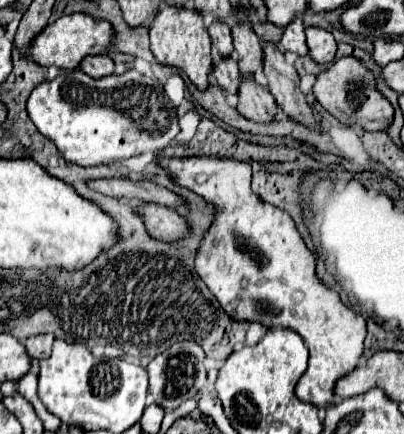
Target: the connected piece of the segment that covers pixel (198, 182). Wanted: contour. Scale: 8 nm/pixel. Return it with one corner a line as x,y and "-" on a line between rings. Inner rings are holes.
197,156
197,158
159,158
157,164
167,170
169,180
173,180
181,188
195,192
215,210
213,224
203,234
203,240
197,248
195,272
213,292
221,308
229,312
229,318
233,320
261,322
267,328
281,326
281,328
291,328
293,332
297,332
305,340
305,346
309,348
311,356
309,356
309,368
297,382
295,394
303,402
311,402
319,408
331,402
335,382
341,376
349,374
357,366
359,356
363,354
363,340
365,340
367,328
365,328
363,316
347,308
341,302
339,294
327,288
327,284
323,284
317,278
315,254
305,246
299,230
295,228
293,218
279,208
265,204
251,190
251,164
247,162
239,162
235,158

